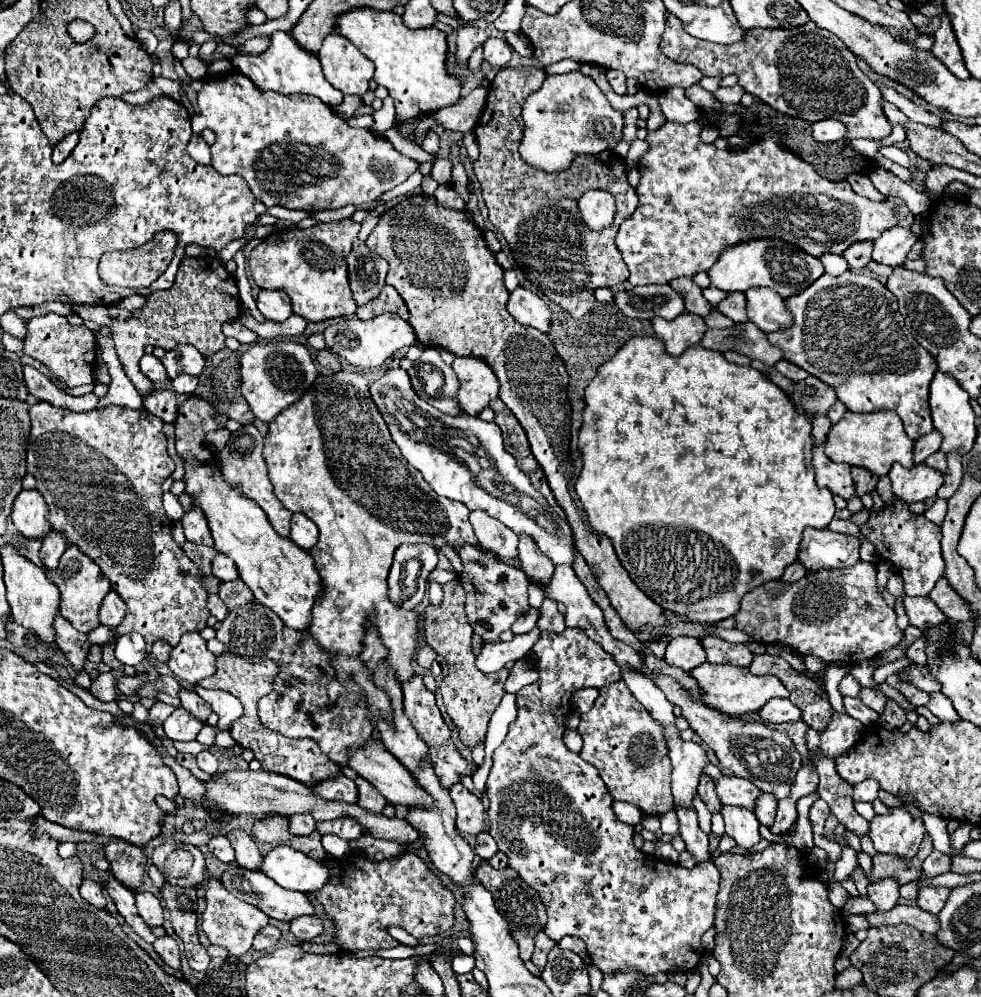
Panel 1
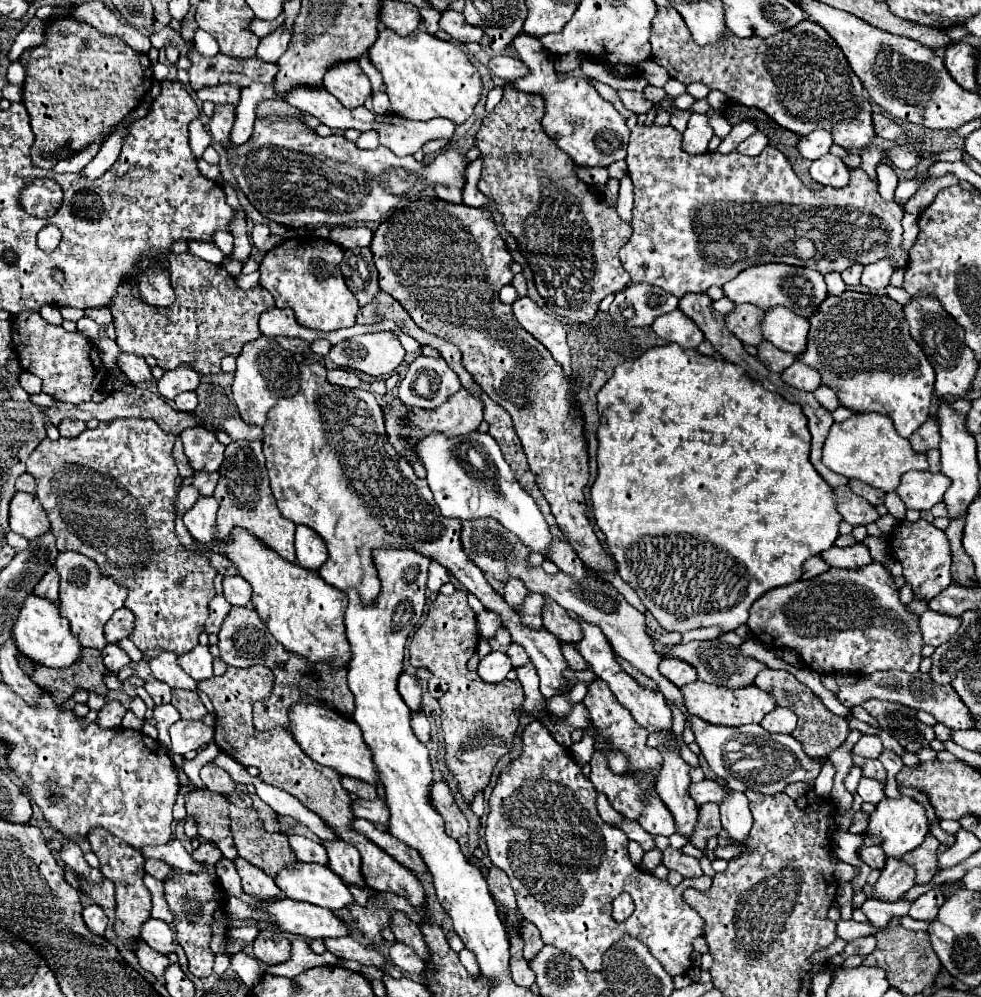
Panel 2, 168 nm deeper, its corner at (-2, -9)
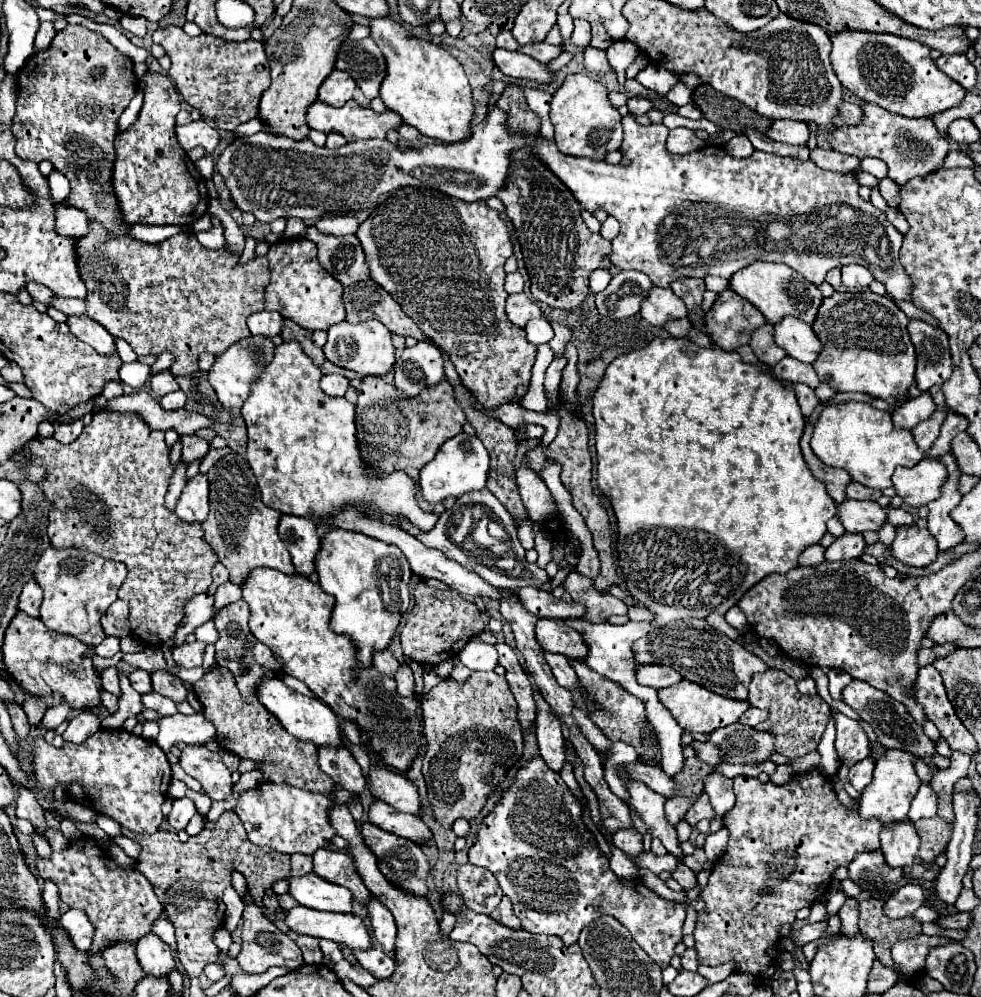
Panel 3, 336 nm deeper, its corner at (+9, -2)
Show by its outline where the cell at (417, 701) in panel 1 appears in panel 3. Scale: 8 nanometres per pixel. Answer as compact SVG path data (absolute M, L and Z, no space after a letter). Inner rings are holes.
M386 649L386 651L378 653L378 655L374 655L374 667L376 667L380 673L384 673L384 675L394 677L394 675L398 673L398 669L400 669L400 663L398 663L398 659Z

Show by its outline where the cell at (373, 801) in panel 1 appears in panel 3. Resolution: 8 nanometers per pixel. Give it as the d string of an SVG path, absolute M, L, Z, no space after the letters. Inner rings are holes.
M340 747L338 751L318 751L318 765L334 783L350 793L360 793L366 787L360 765L346 747Z

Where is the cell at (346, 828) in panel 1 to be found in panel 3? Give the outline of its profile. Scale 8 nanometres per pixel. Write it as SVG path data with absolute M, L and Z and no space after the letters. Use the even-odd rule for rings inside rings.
M330 847L318 849L314 853L314 873L318 873L322 879L326 879L330 883L350 889L354 899L360 905L368 907L368 903L372 901L372 893L366 889L360 875L356 873L352 857L344 851L336 851Z

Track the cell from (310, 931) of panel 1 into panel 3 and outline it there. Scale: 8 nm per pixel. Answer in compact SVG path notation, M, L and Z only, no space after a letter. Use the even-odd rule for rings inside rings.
M380 947L352 949L352 955L366 971L378 979L386 979L390 973L394 973L394 959L388 957Z

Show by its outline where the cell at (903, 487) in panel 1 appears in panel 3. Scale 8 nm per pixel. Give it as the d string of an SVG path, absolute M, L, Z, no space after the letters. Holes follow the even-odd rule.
M922 459L914 467L898 467L892 475L896 493L912 507L928 505L938 499L944 479L946 467L942 467L938 459Z

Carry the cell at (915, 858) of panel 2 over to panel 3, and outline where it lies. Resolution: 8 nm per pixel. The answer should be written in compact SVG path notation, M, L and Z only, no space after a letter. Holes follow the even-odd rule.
M932 817L916 821L914 829L920 837L920 849L918 849L920 863L932 865L934 859L946 851L950 839L950 825L940 817Z

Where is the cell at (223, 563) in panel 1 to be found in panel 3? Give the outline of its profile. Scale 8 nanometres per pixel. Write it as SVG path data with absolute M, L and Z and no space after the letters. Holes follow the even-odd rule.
M228 581L228 583L222 583L222 585L216 589L214 599L216 599L216 601L214 601L214 607L216 607L216 611L220 611L222 607L226 607L226 605L230 605L230 603L240 601L240 599L242 599L242 591L240 591L240 587L238 587L236 583Z

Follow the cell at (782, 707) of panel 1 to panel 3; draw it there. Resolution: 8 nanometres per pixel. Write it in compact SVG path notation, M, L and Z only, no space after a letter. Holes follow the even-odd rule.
M750 707L750 709L748 709L744 715L742 715L740 723L750 725L750 727L756 727L758 723L762 723L762 721L766 721L766 719L768 719L768 713L766 713L766 711L756 709L756 707Z

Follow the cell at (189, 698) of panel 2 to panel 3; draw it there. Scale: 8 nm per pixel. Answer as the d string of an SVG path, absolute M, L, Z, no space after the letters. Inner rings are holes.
M166 671L152 673L152 687L156 693L172 699L174 703L186 701L186 687L176 675L170 675Z

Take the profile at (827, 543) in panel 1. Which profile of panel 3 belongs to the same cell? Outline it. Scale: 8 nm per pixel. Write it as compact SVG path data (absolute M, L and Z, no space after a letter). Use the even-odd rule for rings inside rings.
M844 533L842 537L838 537L826 549L826 559L828 561L850 561L850 559L858 559L864 553L864 547L866 547L866 541L862 539L862 535Z

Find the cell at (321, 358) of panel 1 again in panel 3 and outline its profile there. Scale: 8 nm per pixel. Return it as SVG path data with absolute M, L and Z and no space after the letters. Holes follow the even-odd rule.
M338 373L322 375L320 387L322 387L322 391L326 391L326 395L342 397L346 393L346 389L348 389L348 379L344 375L338 375Z

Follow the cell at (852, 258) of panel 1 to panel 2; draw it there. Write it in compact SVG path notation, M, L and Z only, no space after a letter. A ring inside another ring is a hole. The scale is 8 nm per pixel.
M853 264L851 268L843 270L841 272L841 278L847 286L857 286L859 284L859 278L861 278L861 272L863 272L863 266L861 264Z

